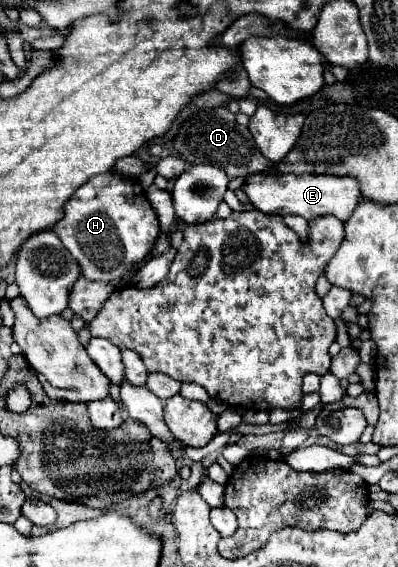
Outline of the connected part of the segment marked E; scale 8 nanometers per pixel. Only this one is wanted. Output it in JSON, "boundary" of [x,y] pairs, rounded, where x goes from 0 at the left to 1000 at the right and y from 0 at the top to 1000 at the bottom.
{"boundary":[[[631,309],[611,330],[636,365],[681,379],[756,379],[771,390],[802,386],[812,379],[837,379],[857,390],[872,390],[907,354],[902,323],[882,312],[842,312],[842,309]]]}

